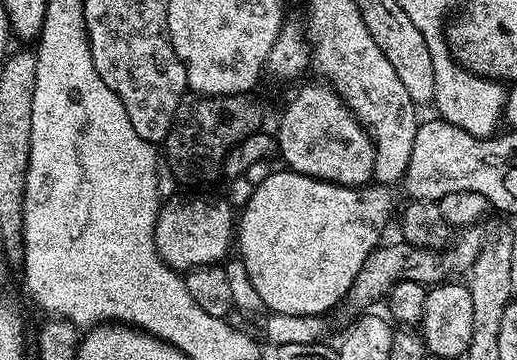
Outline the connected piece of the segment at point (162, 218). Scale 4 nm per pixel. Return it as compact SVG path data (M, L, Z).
M173 196L161 203L156 220L156 248L171 270L185 272L221 263L236 238L236 210L229 201Z

